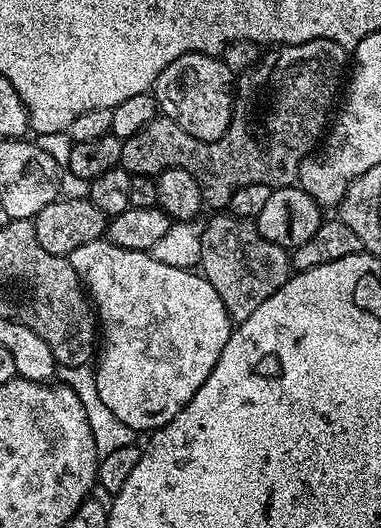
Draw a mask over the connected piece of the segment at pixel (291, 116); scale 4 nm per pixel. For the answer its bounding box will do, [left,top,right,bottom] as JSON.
[120,40,347,210]

